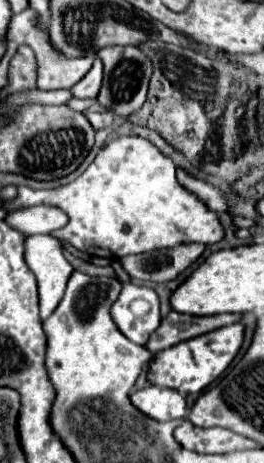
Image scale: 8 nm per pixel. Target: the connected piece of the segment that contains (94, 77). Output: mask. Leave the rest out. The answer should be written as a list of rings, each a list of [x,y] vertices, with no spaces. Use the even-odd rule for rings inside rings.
[[[95,56],[93,68],[87,72],[87,76],[83,80],[79,80],[71,90],[77,98],[95,98],[99,94],[101,88],[101,80],[103,80],[103,64],[101,60]]]

